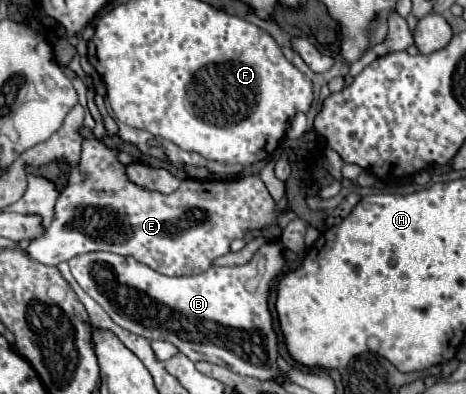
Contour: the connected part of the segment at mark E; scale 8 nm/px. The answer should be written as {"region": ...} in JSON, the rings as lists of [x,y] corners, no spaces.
{"region":[[[97,139],[83,141],[79,173],[81,181],[69,183],[59,193],[51,227],[41,237],[33,239],[27,247],[29,257],[43,265],[57,265],[61,261],[69,261],[79,253],[111,251],[119,255],[133,255],[137,261],[149,265],[163,275],[199,275],[211,267],[213,259],[229,253],[229,245],[233,239],[243,239],[247,231],[259,231],[263,227],[269,227],[275,223],[277,217],[277,205],[259,175],[249,175],[235,181],[187,179],[181,181],[181,187],[175,193],[163,195],[133,185],[125,175],[125,167],[117,161],[117,153],[113,149],[107,149]]]}

